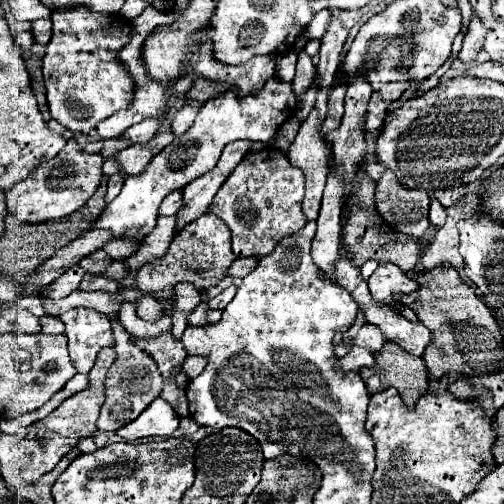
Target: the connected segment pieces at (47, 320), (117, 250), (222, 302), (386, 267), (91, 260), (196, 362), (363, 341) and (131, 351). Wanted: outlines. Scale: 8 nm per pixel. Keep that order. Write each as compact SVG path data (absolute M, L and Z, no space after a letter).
M41 316L39 320L41 320L41 326L43 326L45 334L61 334L61 332L65 332L65 326L55 316Z
M109 240L103 250L111 256L111 258L129 258L133 256L140 246L139 242L134 240Z
M235 286L225 288L219 296L215 296L215 298L211 298L211 300L209 300L209 306L211 306L211 308L219 308L219 310L223 310L223 308L233 300L235 292L237 292L237 288L235 288Z
M381 264L369 278L369 292L373 300L387 304L391 308L397 308L395 304L395 294L409 294L419 288L417 280L407 278L401 268L395 264Z
M95 250L91 256L85 256L85 258L79 262L79 266L81 266L83 270L87 270L87 272L99 274L99 272L105 270L105 266L107 266L109 262L111 262L111 258L109 258L103 250Z
M199 356L197 358L185 358L185 362L183 362L183 372L189 376L189 378L195 378L195 376L199 376L199 372L201 372L201 368L205 366L205 360L201 360Z
M365 322L365 324L359 328L357 336L353 338L353 344L355 344L355 346L361 346L361 348L367 348L369 352L379 352L379 350L383 348L383 344L385 344L385 338L383 338L381 330L379 330L375 324Z
M117 318L111 320L111 330L113 330L113 350L117 352L117 360L111 364L107 378L105 378L105 404L101 408L101 416L97 420L99 430L115 432L117 428L129 424L135 420L141 410L153 400L153 396L159 396L161 386L163 386L163 376L157 368L157 362L153 360L151 354L141 350L133 338L127 334L127 330L121 326Z

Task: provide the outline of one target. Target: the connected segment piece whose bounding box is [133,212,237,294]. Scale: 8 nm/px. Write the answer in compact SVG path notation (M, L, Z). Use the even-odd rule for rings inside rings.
M207 212L201 218L189 222L183 230L175 234L167 252L155 262L143 264L133 272L135 290L143 294L161 294L165 290L173 290L177 284L193 284L197 292L207 292L217 286L225 276L229 266L237 260L231 250L231 234L221 218Z

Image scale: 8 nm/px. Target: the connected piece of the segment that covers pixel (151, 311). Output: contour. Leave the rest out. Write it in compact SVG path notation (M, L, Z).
M145 296L145 298L141 298L141 314L139 314L143 320L157 320L157 318L161 318L163 316L163 312L161 312L161 306L159 306L159 302L153 298L153 296Z

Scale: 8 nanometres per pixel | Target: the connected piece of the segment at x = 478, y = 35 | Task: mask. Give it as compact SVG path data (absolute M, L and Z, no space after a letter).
M471 18L467 34L465 34L465 40L463 40L463 48L459 52L461 62L471 62L477 56L477 52L483 46L485 34L487 34L487 28L483 26L483 22L479 18Z

